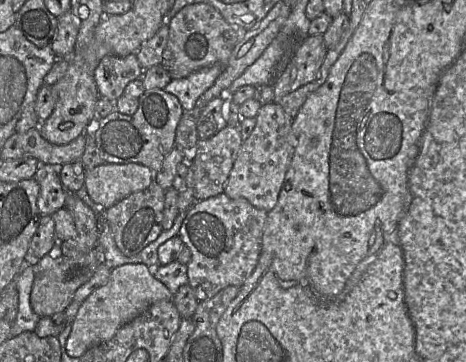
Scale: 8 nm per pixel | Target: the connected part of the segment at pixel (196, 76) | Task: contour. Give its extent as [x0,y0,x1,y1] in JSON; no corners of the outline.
[163,65,223,111]

